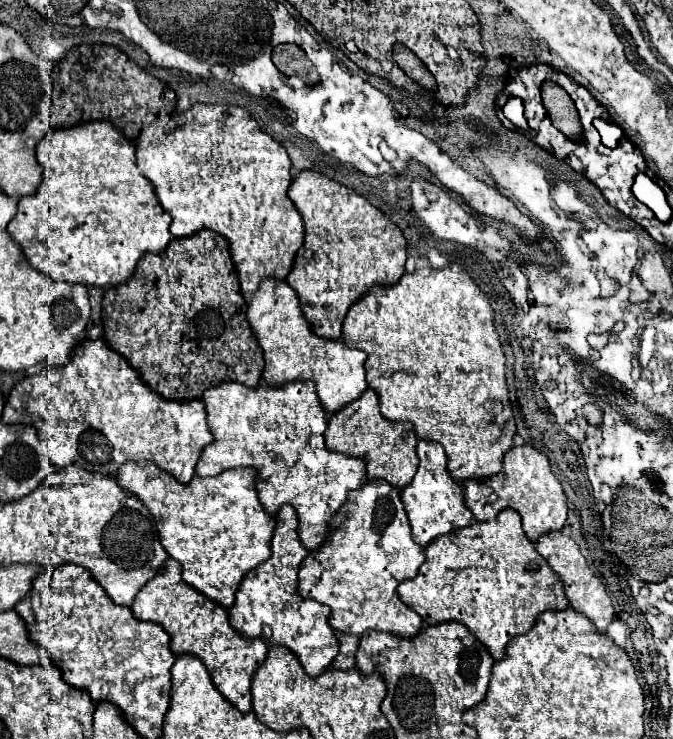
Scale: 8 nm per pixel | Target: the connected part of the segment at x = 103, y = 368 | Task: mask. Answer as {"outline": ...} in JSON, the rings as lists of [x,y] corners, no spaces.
{"outline":[[[103,336],[95,340],[85,338],[67,364],[59,368],[43,368],[39,374],[27,376],[23,382],[15,384],[3,410],[3,422],[35,426],[47,448],[47,456],[57,468],[79,462],[87,470],[115,474],[123,460],[137,460],[137,464],[153,462],[183,484],[187,484],[195,474],[201,450],[213,442],[213,434],[207,426],[205,404],[201,400],[177,402],[155,394],[145,382],[141,382],[139,372],[135,372],[119,352],[107,346]]]}

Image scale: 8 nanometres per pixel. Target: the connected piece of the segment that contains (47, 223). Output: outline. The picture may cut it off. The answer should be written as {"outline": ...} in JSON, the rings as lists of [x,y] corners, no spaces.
{"outline":[[[95,120],[95,122],[83,122],[77,124],[75,128],[57,128],[57,130],[49,130],[41,142],[37,144],[37,156],[39,162],[43,166],[43,182],[39,186],[39,190],[33,196],[23,196],[17,204],[17,214],[15,218],[9,222],[9,234],[15,242],[19,242],[19,246],[23,248],[29,264],[51,276],[53,280],[63,280],[63,282],[79,282],[79,284],[93,284],[93,286],[105,286],[105,284],[119,284],[125,282],[127,278],[131,278],[131,270],[137,266],[139,258],[151,250],[155,254],[159,254],[159,250],[165,250],[167,242],[171,240],[171,232],[169,232],[169,224],[171,224],[171,216],[161,208],[153,184],[139,172],[137,168],[137,156],[135,156],[135,148],[137,148],[137,138],[129,140],[125,138],[125,134],[121,134],[113,124],[103,122],[103,120]]]}

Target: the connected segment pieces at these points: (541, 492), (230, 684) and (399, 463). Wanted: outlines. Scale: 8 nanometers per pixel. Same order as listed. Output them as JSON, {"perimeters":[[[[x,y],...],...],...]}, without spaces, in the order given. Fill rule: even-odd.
{"perimeters":[[[[531,444],[513,446],[503,456],[503,470],[499,474],[489,478],[471,478],[463,482],[463,490],[465,504],[477,520],[491,520],[505,508],[517,510],[523,520],[525,536],[531,542],[537,542],[539,534],[545,534],[547,530],[561,530],[567,520],[567,498],[561,482],[551,472],[547,456]]],[[[167,558],[159,572],[137,592],[131,610],[139,620],[153,620],[171,636],[171,650],[179,656],[191,652],[203,660],[217,690],[239,710],[251,712],[251,678],[267,658],[267,642],[263,638],[241,636],[227,620],[227,610],[191,588],[181,578],[181,564]]],[[[367,388],[361,398],[353,400],[345,408],[337,410],[327,424],[325,444],[333,452],[363,458],[367,464],[367,478],[383,478],[393,486],[405,486],[417,472],[417,434],[411,422],[391,422],[379,412],[379,400],[375,390]]]]}

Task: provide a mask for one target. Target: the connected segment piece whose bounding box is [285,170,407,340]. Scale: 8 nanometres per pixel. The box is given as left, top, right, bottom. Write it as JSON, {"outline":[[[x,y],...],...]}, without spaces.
{"outline":[[[301,170],[293,178],[289,198],[305,222],[305,242],[285,282],[295,288],[315,334],[337,340],[341,338],[341,324],[349,306],[369,286],[389,286],[405,272],[407,242],[401,228],[367,198],[315,170]]]}

